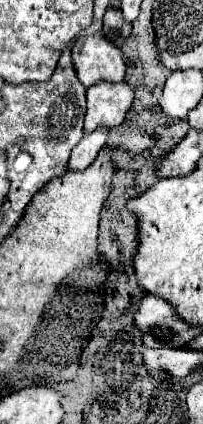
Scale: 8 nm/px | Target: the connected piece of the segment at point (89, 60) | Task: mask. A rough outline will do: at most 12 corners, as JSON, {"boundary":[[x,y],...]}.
{"boundary":[[101,33],[79,37],[71,59],[85,87],[125,79],[121,49]]}

